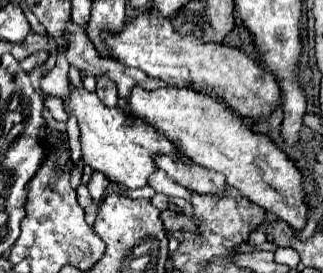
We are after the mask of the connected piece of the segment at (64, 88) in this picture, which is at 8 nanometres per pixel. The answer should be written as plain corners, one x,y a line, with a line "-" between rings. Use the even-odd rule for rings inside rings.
58,49
56,67
46,77
42,77
42,81
40,81
42,91
56,95
56,97
64,97
68,93
68,67
70,65
66,61
66,55
62,53
62,49

